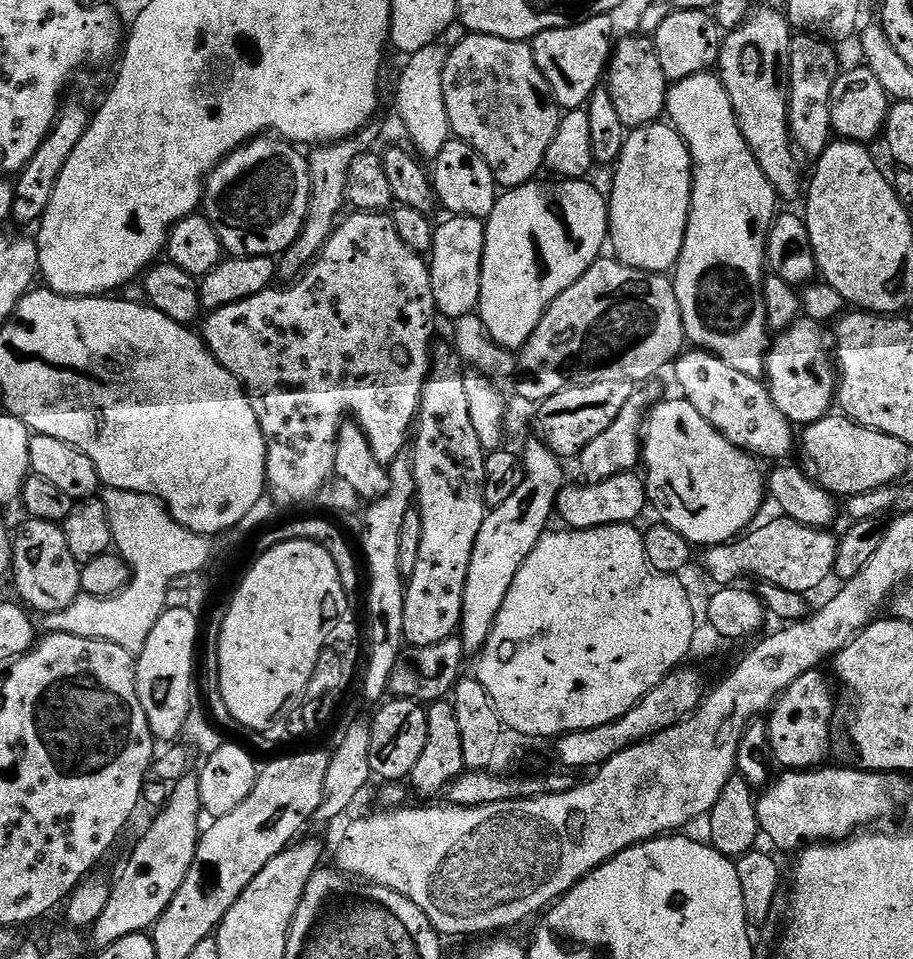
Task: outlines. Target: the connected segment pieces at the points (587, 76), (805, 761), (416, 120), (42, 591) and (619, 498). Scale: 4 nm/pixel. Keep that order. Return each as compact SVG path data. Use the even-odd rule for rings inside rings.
M611 15L589 16L569 28L546 30L532 37L530 43L534 62L538 62L538 70L542 70L546 82L550 82L550 90L561 109L583 109L597 88L601 87L614 47L612 19Z
M819 671L802 674L776 701L767 717L771 755L784 770L818 768L828 756L828 723L836 704L832 701L832 688Z
M437 42L409 55L400 74L396 104L408 132L413 149L423 158L434 160L451 137L445 95L442 94L442 73L445 70L449 49ZM426 157L426 158L425 158Z
M31 518L25 521L20 528L20 533L17 531L14 536L10 580L16 583L16 592L21 596L19 599L33 613L47 614L66 610L82 594L80 590L81 561L76 560L74 553L70 551L61 525Z
M635 471L620 472L614 478L606 478L602 482L579 482L566 486L556 497L556 512L565 520L572 530L585 528L601 528L607 524L631 524L639 521L649 507L648 485L643 475Z

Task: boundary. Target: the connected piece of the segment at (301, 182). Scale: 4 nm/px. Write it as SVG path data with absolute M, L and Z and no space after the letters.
M265 134L256 137L254 140L248 141L241 148L234 148L206 177L206 183L202 188L202 215L210 222L210 226L214 226L214 230L218 230L218 238L222 242L225 253L229 257L237 256L271 256L279 257L281 252L288 249L294 242L294 238L298 238L298 234L302 230L302 226L306 222L306 214L310 206L310 170L308 169L307 155L297 145L281 138L276 134Z

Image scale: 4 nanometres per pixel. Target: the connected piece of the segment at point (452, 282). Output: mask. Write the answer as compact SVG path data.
M449 215L435 225L436 233L430 253L432 289L437 313L448 322L475 313L482 294L482 254L486 246L485 221L473 216Z

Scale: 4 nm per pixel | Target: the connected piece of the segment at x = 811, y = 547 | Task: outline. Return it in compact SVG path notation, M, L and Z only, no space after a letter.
M785 516L762 525L757 525L742 537L727 544L717 545L715 548L707 549L706 559L702 564L705 570L712 576L715 587L731 587L739 583L740 578L746 576L756 576L759 581L766 584L781 586L784 590L794 590L801 594L816 589L824 583L826 578L830 578L833 573L835 556L837 555L839 539L832 532L825 529L806 527L802 523L794 522Z

